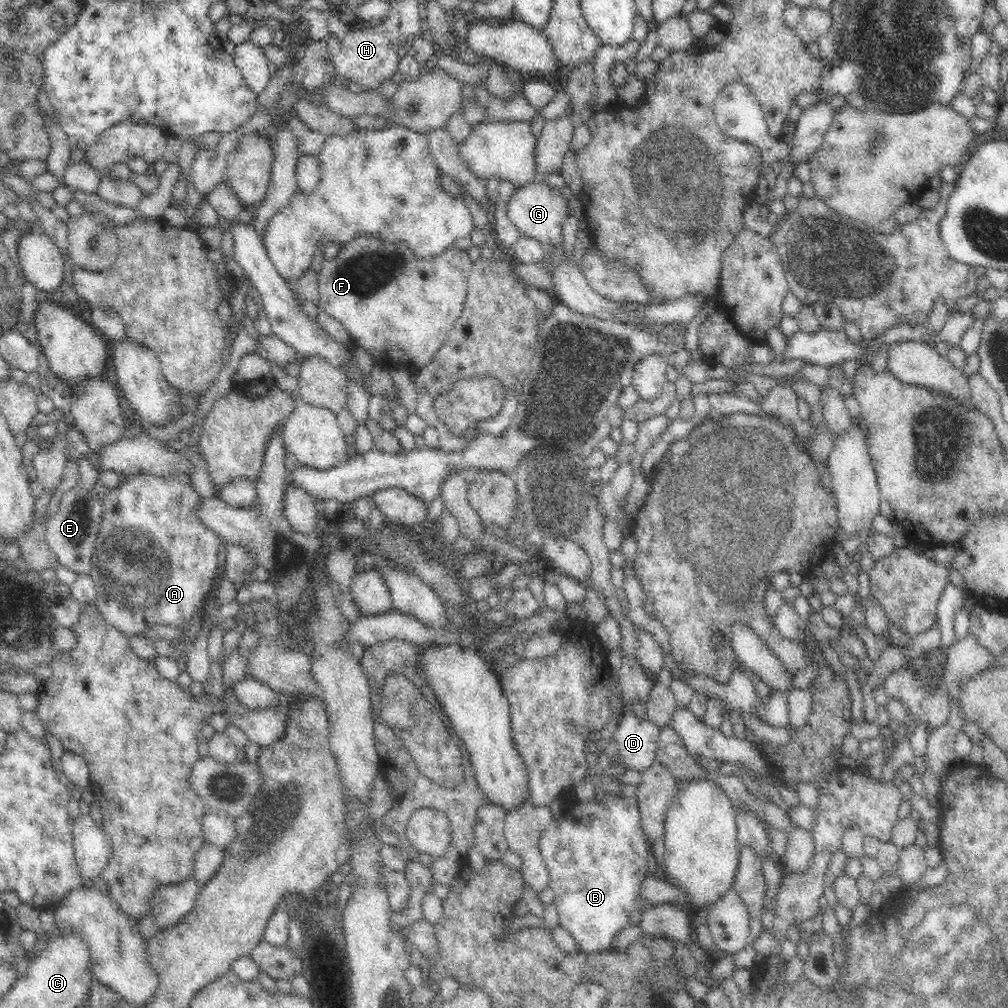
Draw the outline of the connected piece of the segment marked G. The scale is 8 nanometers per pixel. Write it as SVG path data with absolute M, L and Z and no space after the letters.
M532 182L525 184L523 187L515 190L515 193L508 201L507 207L509 212L508 216L518 227L521 236L530 236L550 250L562 250L564 222L567 221L567 218L570 216L570 208L568 206L568 198L561 193L560 188L552 187L546 182Z

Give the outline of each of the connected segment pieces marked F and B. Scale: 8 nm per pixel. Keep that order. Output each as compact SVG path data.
M362 234L362 236L354 238L354 240L350 242L346 242L336 257L324 259L322 261L318 276L320 300L318 300L317 307L320 311L325 312L328 316L340 322L344 327L344 330L350 335L352 342L356 343L361 350L368 352L371 356L373 353L380 354L380 356L382 356L382 354L389 356L395 355L410 363L414 371L422 370L430 364L434 354L436 354L448 339L455 322L461 318L468 294L468 274L472 269L472 265L472 259L470 259L470 255L468 255L467 251L460 250L459 247L456 246L445 248L440 254L436 254L436 256L420 258L419 256L416 256L416 253L413 252L409 246L407 246L405 240L383 240L383 238L380 238L377 234Z
M599 792L599 797L592 802L580 801L579 804L574 806L573 813L569 813L566 816L563 816L563 814L560 817L558 816L560 820L558 820L558 822L552 822L552 824L548 826L548 830L544 832L544 838L542 838L542 842L540 842L541 853L549 870L549 885L552 887L554 894L553 902L556 905L556 909L558 909L559 925L572 934L574 940L576 940L578 946L581 946L581 950L584 953L603 953L610 951L611 942L614 940L614 937L632 924L630 918L632 918L632 914L637 912L638 909L636 905L641 900L641 882L649 875L646 871L646 858L648 858L648 854L646 853L646 844L644 841L645 832L641 826L639 807L622 795L608 795L608 798L604 798L603 800L600 796L603 797L604 794L605 793Z

